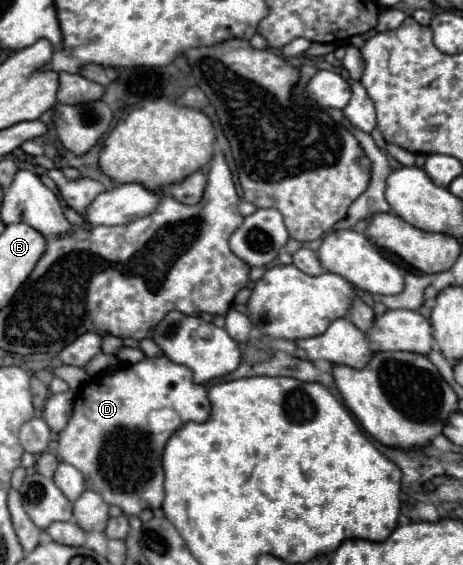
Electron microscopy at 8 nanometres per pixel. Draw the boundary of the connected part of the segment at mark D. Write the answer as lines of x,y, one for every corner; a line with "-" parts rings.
159,356
159,358
145,358
143,362
137,362
137,364
127,364
127,366
121,366
119,370
111,372
111,374
105,374
105,376
97,376
93,378
79,394
77,394
77,400
75,400
75,408
73,408
73,416
67,424
67,428
59,434
59,456
63,462
75,466
83,476
85,476
85,484
89,490
101,494
105,498
107,504
113,504
113,506
119,506
127,516
139,516
145,508
161,508
161,502
163,502
163,470
161,470
161,450
165,450
165,442
173,436
173,432
177,431
177,428
185,422
205,422
209,418
209,398
207,398
207,388
205,386
199,386
193,382
193,372
187,368
187,366
181,366
181,364
175,364
171,362
169,358
165,356

